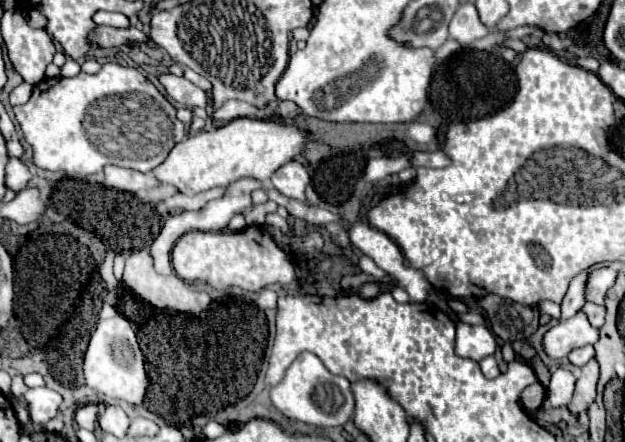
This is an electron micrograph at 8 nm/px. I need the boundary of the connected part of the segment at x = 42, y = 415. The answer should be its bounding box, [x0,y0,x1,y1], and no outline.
[23,388,63,424]

